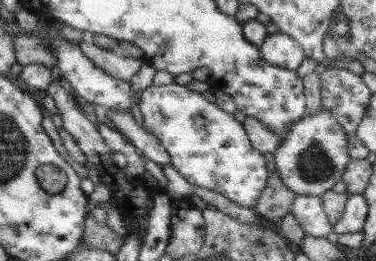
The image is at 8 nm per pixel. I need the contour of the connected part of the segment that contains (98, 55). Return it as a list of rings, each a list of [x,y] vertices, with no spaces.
[[[90,39],[79,42],[79,47],[90,62],[117,80],[130,81],[142,67],[143,60],[124,56],[119,51],[100,48]]]

